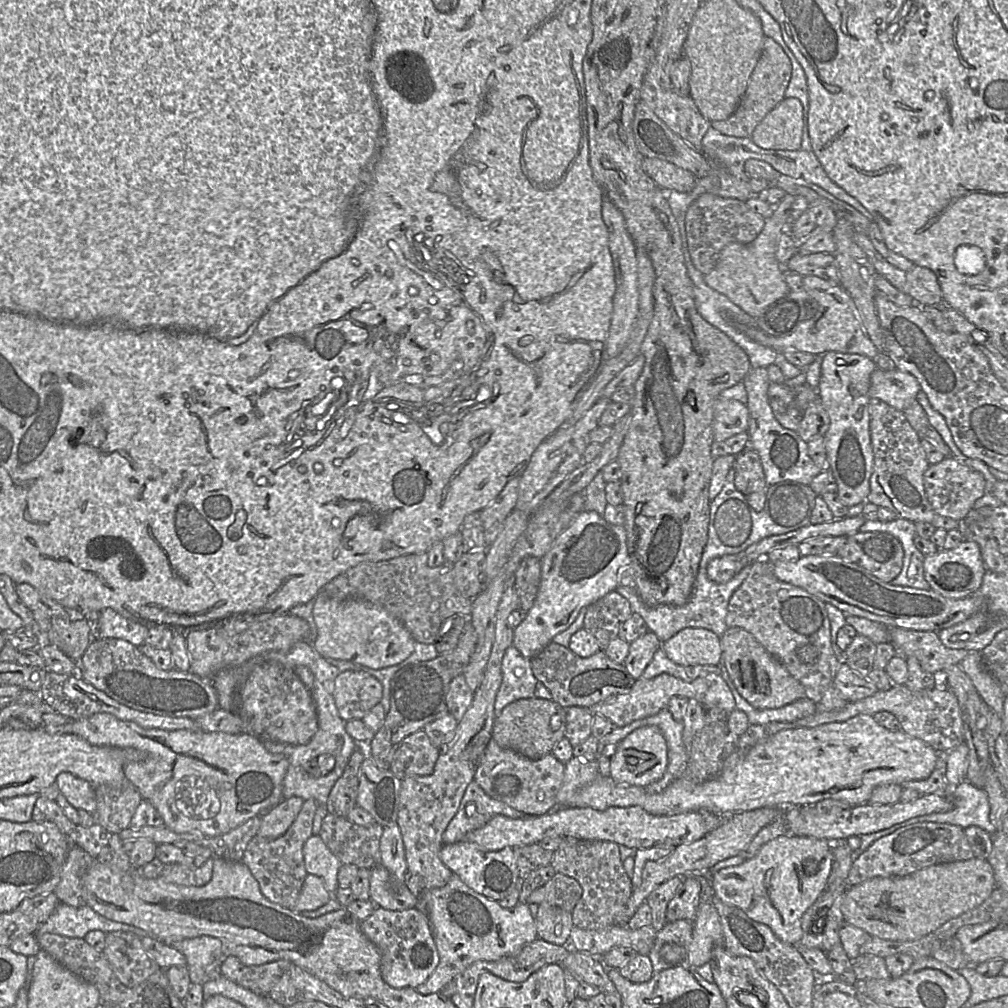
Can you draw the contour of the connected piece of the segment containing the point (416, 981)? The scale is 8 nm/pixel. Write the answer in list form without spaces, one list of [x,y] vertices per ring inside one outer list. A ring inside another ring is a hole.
[[[376,907],[373,913],[359,922],[362,932],[378,948],[383,980],[394,988],[416,988],[424,983],[439,963],[439,953],[429,918],[417,907],[392,911]]]

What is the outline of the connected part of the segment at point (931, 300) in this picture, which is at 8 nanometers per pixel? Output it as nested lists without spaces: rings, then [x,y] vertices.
[[[919,265],[906,271],[905,293],[910,295],[918,306],[941,306],[943,299],[935,273]]]

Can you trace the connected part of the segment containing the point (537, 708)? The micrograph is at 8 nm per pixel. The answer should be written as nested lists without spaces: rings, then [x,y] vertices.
[[[524,698],[506,705],[495,717],[492,739],[498,746],[514,751],[529,759],[551,754],[553,747],[565,734],[566,711],[551,699]]]

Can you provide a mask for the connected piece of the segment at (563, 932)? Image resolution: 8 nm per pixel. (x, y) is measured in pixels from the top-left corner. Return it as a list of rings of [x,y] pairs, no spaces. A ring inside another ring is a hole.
[[[540,904],[534,919],[537,938],[554,945],[567,943],[574,928],[570,912],[549,904]]]

